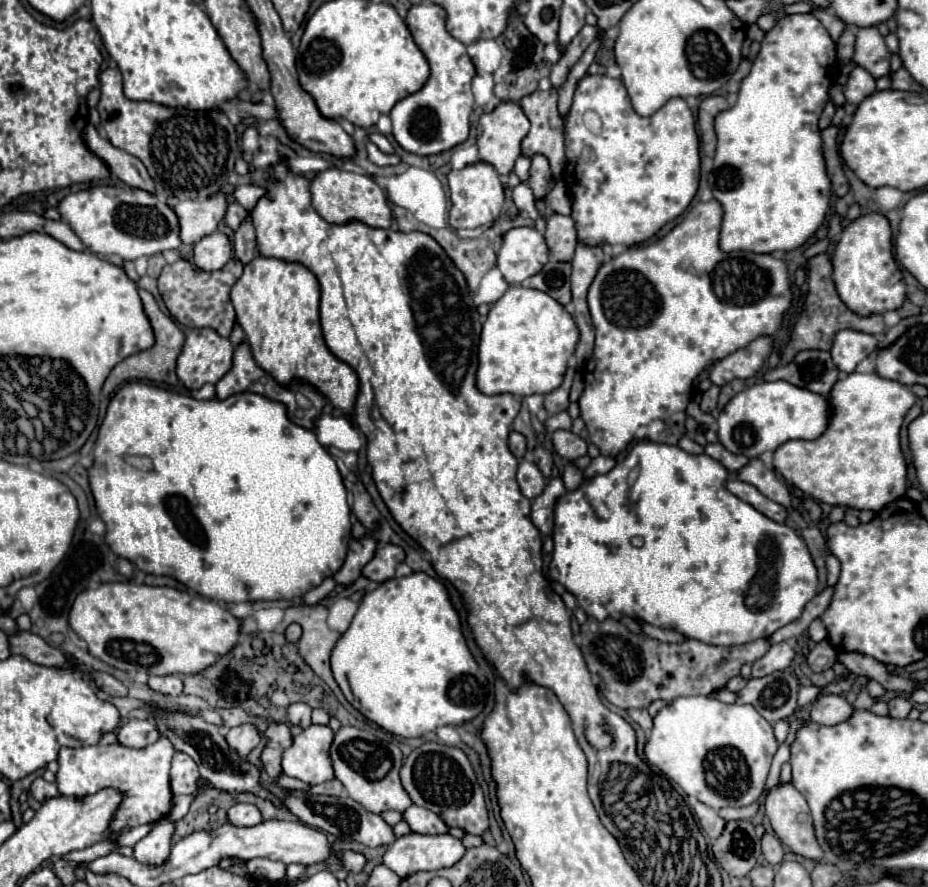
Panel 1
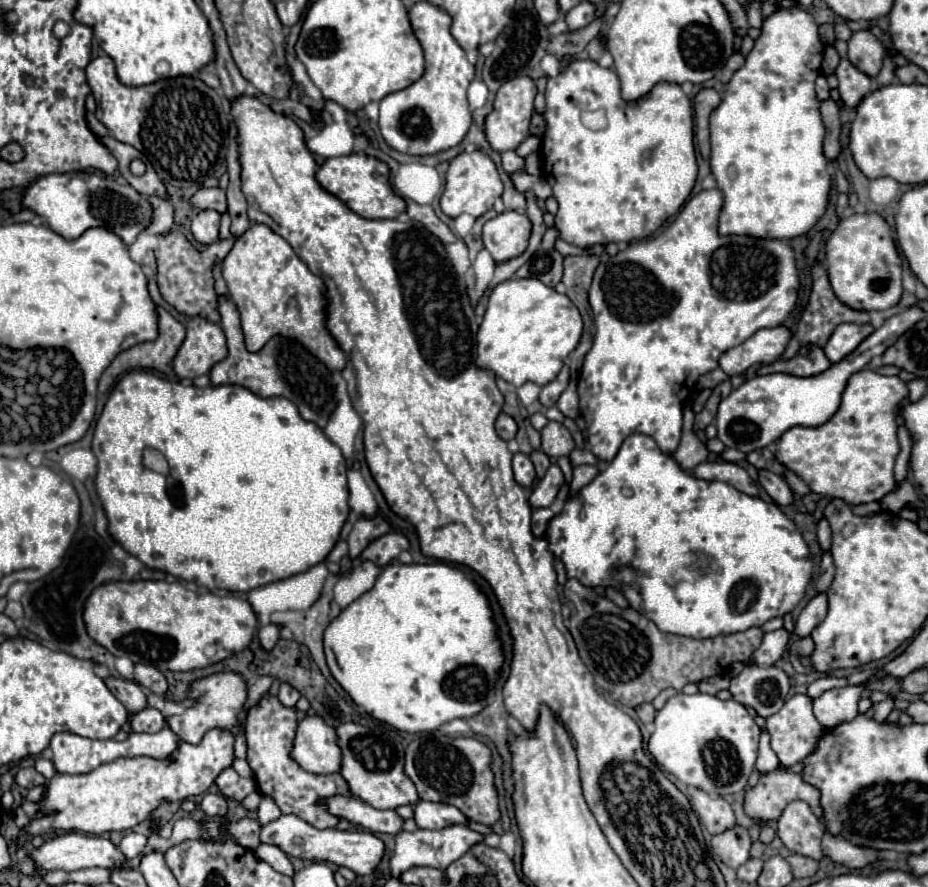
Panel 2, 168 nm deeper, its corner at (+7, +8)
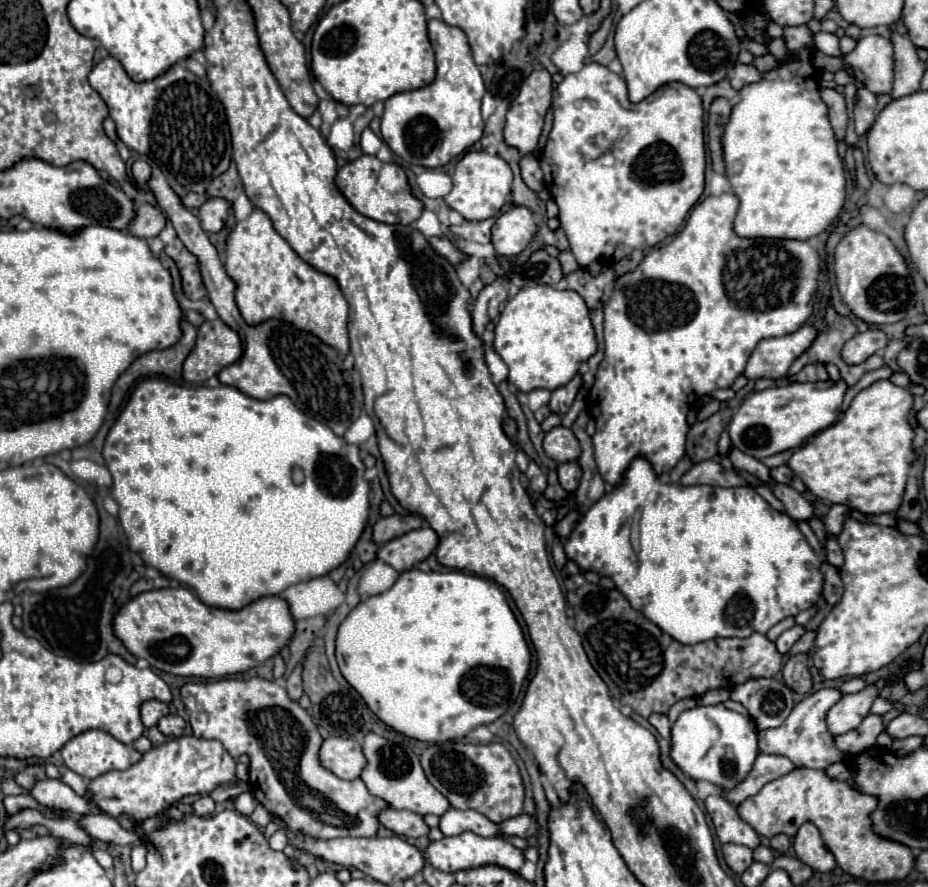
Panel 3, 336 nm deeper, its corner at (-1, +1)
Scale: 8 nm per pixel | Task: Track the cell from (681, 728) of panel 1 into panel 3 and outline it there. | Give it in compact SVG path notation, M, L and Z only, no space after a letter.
M723 704L685 710L671 730L671 758L693 780L707 780L731 790L751 770L757 758L757 728L749 716L727 710Z

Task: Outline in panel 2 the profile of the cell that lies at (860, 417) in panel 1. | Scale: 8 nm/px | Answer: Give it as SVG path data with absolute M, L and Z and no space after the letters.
M871 369L849 377L837 413L815 429L793 427L775 443L775 457L797 473L811 491L839 497L851 505L881 501L895 487L893 467L899 453L895 407L909 395L899 377L887 377Z

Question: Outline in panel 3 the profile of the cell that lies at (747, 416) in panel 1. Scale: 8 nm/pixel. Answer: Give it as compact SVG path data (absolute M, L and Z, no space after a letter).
M793 382L783 388L767 388L763 392L755 392L749 400L745 400L737 414L729 424L729 436L735 448L755 456L759 460L779 454L783 450L791 450L805 440L817 436L821 430L829 428L837 422L841 414L841 404L845 396L847 384L839 382Z

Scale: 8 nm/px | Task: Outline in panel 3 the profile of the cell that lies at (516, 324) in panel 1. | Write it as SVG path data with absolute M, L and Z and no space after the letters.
M539 284L539 286L529 286L529 288L519 290L517 296L505 304L499 316L499 322L495 326L493 348L503 358L503 362L509 366L509 382L519 392L531 392L535 388L555 390L567 384L567 380L571 380L577 374L579 364L589 360L595 354L597 342L595 342L595 330L591 324L589 308L581 296L575 290L561 292L551 286Z

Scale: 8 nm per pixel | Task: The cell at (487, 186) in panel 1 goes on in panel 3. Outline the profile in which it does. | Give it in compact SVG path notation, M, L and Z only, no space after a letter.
M473 150L467 152L455 164L451 180L453 180L453 190L445 196L445 202L453 210L457 210L465 220L485 220L485 218L499 216L505 204L505 196L511 192L513 172L501 156L491 156L485 150Z

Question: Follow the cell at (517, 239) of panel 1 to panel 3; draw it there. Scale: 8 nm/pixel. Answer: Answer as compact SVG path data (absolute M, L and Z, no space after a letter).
M513 204L493 224L493 246L499 256L517 256L537 232L533 214L525 206Z

